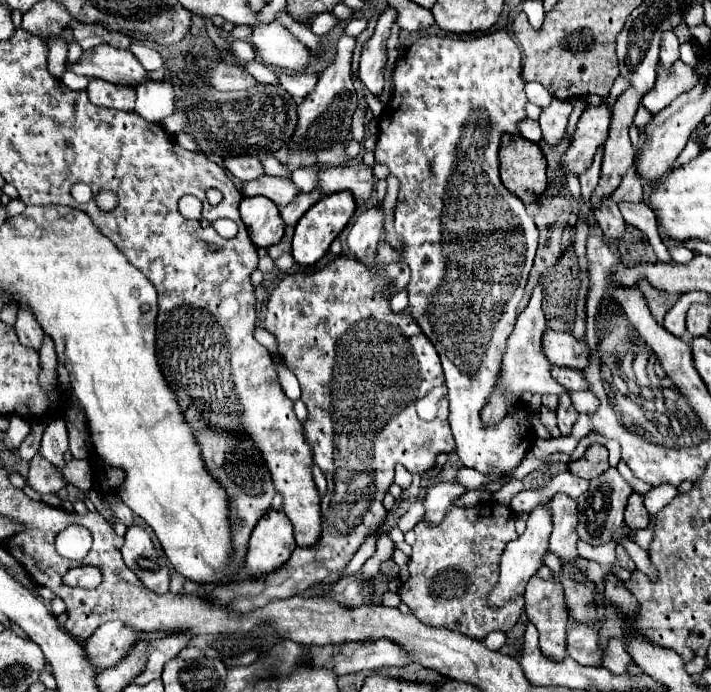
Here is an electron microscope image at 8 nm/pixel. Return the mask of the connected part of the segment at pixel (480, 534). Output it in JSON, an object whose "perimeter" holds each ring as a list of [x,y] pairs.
{"perimeter":[[[489,503],[473,507],[453,505],[439,525],[429,525],[427,521],[415,525],[417,541],[409,559],[411,579],[401,585],[399,595],[421,623],[459,631],[479,641],[491,631],[509,631],[517,623],[525,605],[523,595],[507,601],[503,607],[491,607],[487,603],[489,593],[499,581],[501,553],[509,541],[519,537],[515,531],[515,513],[505,503],[495,505],[493,515],[489,513]]]}

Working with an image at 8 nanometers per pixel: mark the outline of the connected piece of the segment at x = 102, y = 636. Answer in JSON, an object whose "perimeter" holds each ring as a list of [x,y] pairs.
{"perimeter":[[[109,621],[85,641],[85,657],[97,671],[107,669],[119,663],[121,657],[125,657],[131,649],[131,645],[141,637],[155,639],[165,637],[165,633],[143,633],[123,625],[121,621]]]}

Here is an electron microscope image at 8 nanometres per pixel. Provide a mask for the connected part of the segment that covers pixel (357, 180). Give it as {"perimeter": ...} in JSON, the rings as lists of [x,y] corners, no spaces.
{"perimeter":[[[363,163],[323,167],[317,171],[317,189],[323,195],[351,191],[355,203],[363,205],[373,191],[373,171]]]}

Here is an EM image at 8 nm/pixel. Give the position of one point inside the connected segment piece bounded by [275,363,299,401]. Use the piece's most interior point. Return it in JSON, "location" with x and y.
{"location":[289,382]}

